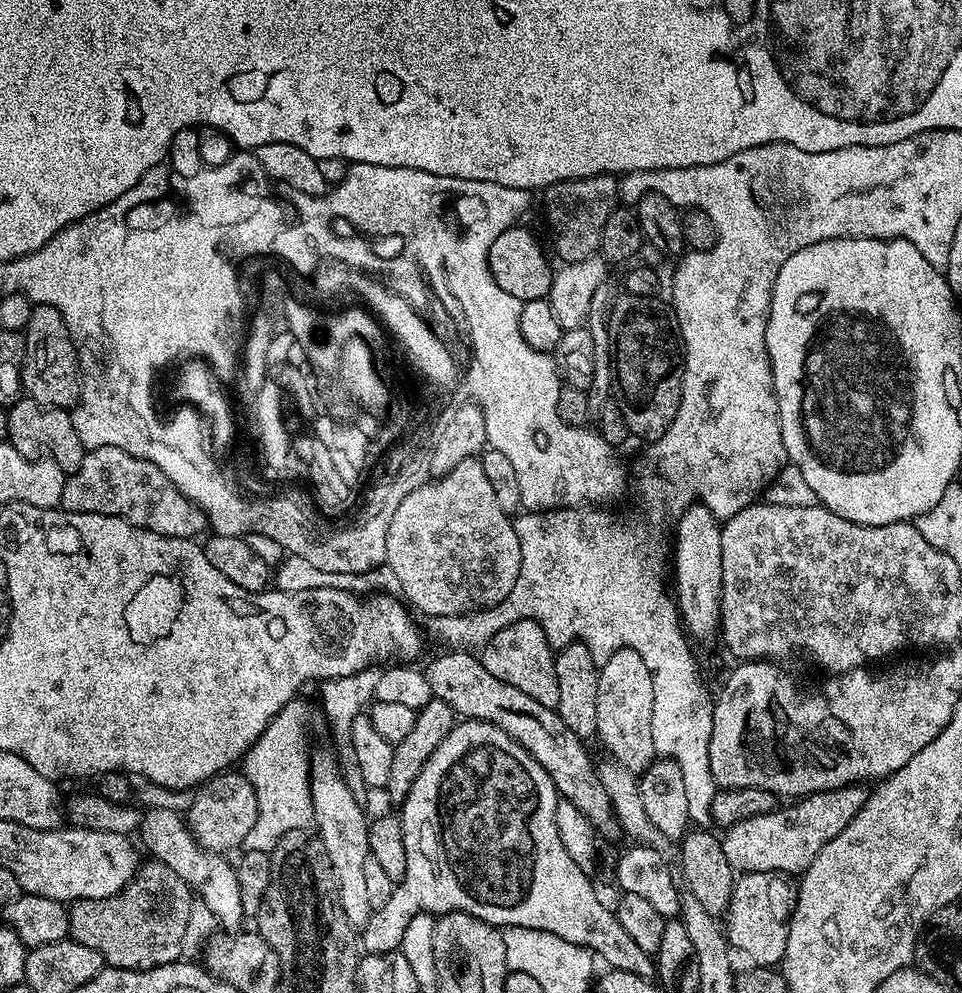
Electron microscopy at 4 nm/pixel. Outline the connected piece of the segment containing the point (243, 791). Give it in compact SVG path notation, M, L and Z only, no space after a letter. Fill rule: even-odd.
M229 770L213 776L202 790L195 793L193 804L186 811L186 823L192 837L204 848L221 854L228 854L231 848L239 849L246 834L250 834L254 828L257 818L258 798L254 794L254 786L250 786L240 770Z

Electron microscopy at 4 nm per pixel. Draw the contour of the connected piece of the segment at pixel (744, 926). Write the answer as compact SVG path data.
M746 872L736 877L726 913L726 935L729 945L741 948L753 965L776 966L784 959L788 923L796 909L796 888L784 880L775 872Z

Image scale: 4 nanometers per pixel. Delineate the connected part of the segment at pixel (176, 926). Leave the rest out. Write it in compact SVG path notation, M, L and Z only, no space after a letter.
M155 858L149 861L141 863L131 882L118 894L101 900L71 901L68 936L82 946L98 950L105 965L141 972L177 963L184 956L182 937L186 922L190 922L194 893L170 866Z

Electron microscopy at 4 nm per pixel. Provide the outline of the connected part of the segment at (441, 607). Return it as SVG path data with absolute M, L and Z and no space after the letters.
M480 458L458 462L450 474L411 490L390 518L386 567L404 591L403 599L417 613L439 618L493 608L514 590L521 566L522 550L513 517L498 506Z

